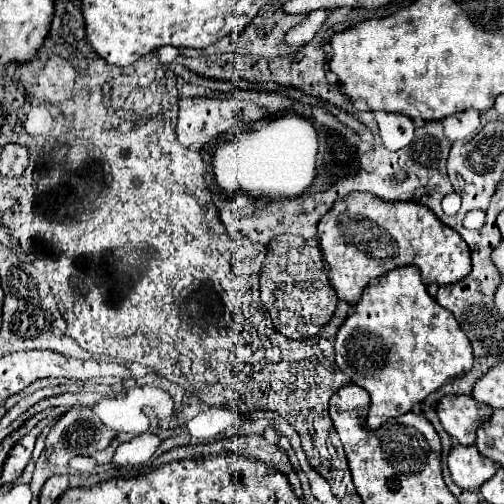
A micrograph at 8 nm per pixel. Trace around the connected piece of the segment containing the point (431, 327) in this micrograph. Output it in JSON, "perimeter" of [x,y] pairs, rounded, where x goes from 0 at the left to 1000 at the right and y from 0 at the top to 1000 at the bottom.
{"perimeter":[[[823,528],[780,536],[764,544],[764,552],[748,552],[748,560],[736,560],[724,571],[716,599],[704,607],[704,619],[673,647],[665,702],[669,730],[685,738],[700,762],[724,770],[736,786],[736,813],[728,825],[732,853],[752,853],[772,829],[815,817],[823,802],[835,802],[879,762],[931,742],[938,730],[935,679],[919,663],[903,627],[851,587],[847,567],[835,560],[835,544]]]}

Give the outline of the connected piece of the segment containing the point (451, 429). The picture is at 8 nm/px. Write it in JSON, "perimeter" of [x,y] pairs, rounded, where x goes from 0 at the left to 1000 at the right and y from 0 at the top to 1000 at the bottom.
{"perimeter":[[[883,786],[867,802],[871,833],[895,869],[915,885],[942,881],[942,857],[954,841],[962,841],[978,813],[970,806],[950,802],[938,786]]]}

